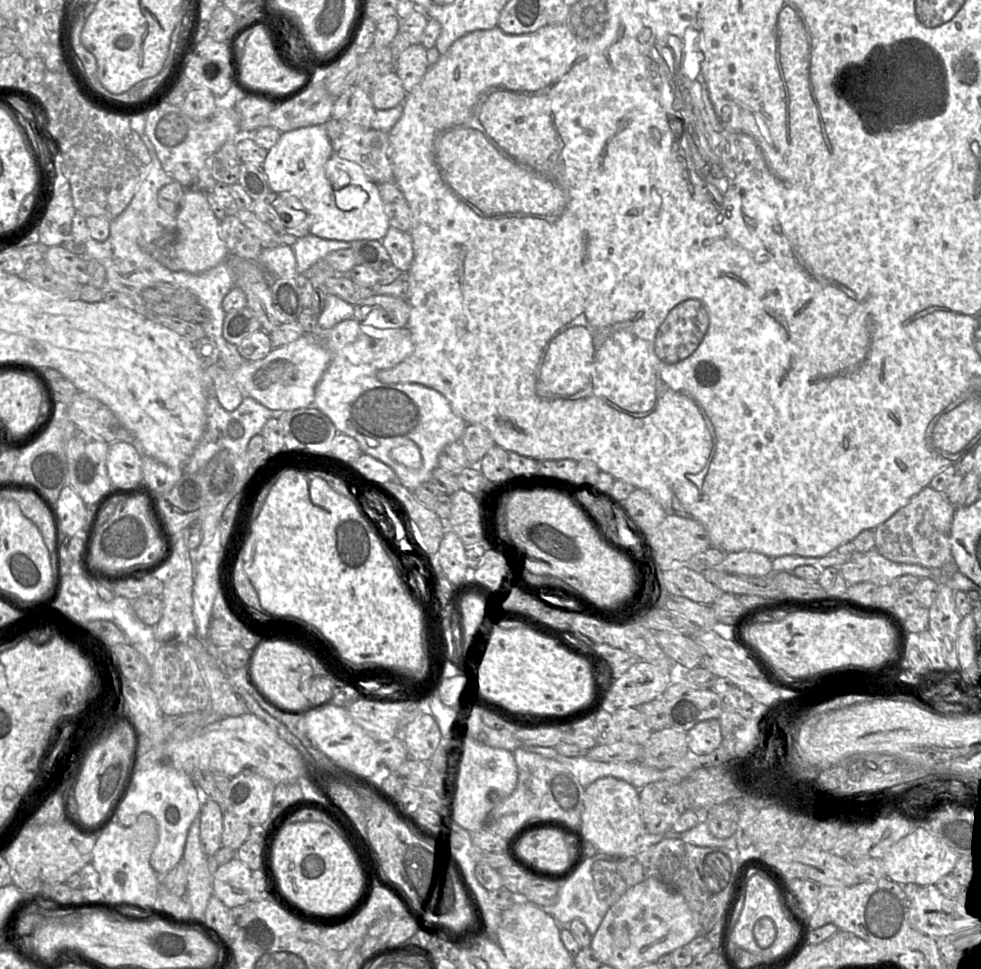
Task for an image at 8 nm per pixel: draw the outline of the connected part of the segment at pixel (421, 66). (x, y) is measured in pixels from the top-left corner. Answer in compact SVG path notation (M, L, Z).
M419 43L411 44L399 55L394 71L408 94L420 83L428 68L427 49Z

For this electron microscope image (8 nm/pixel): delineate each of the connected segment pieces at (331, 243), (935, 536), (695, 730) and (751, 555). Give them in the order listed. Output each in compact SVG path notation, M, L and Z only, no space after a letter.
M308 234L298 238L292 249L295 253L297 272L304 273L318 260L325 258L330 252L339 249L354 249L356 241L329 240Z
M927 486L910 502L898 510L875 532L875 548L883 557L902 564L941 568L950 561L950 532L956 508L948 503L941 492Z
M718 719L704 720L687 731L689 752L694 755L706 755L719 748L722 742Z
M754 551L726 553L719 569L741 576L767 576L772 574L772 559Z

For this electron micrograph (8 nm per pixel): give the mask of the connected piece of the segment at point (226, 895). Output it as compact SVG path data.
M234 857L219 865L213 876L213 895L228 908L245 905L250 901L250 877L252 870Z

